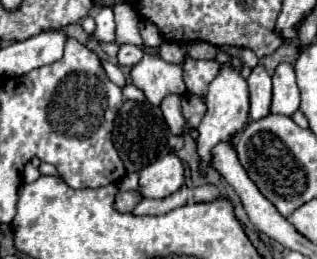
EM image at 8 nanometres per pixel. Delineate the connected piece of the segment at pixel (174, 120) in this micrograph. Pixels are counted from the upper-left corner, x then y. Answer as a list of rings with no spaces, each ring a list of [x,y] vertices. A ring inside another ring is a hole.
[[[166,96],[162,100],[162,112],[170,130],[178,136],[184,134],[184,118],[180,114],[180,96]]]

